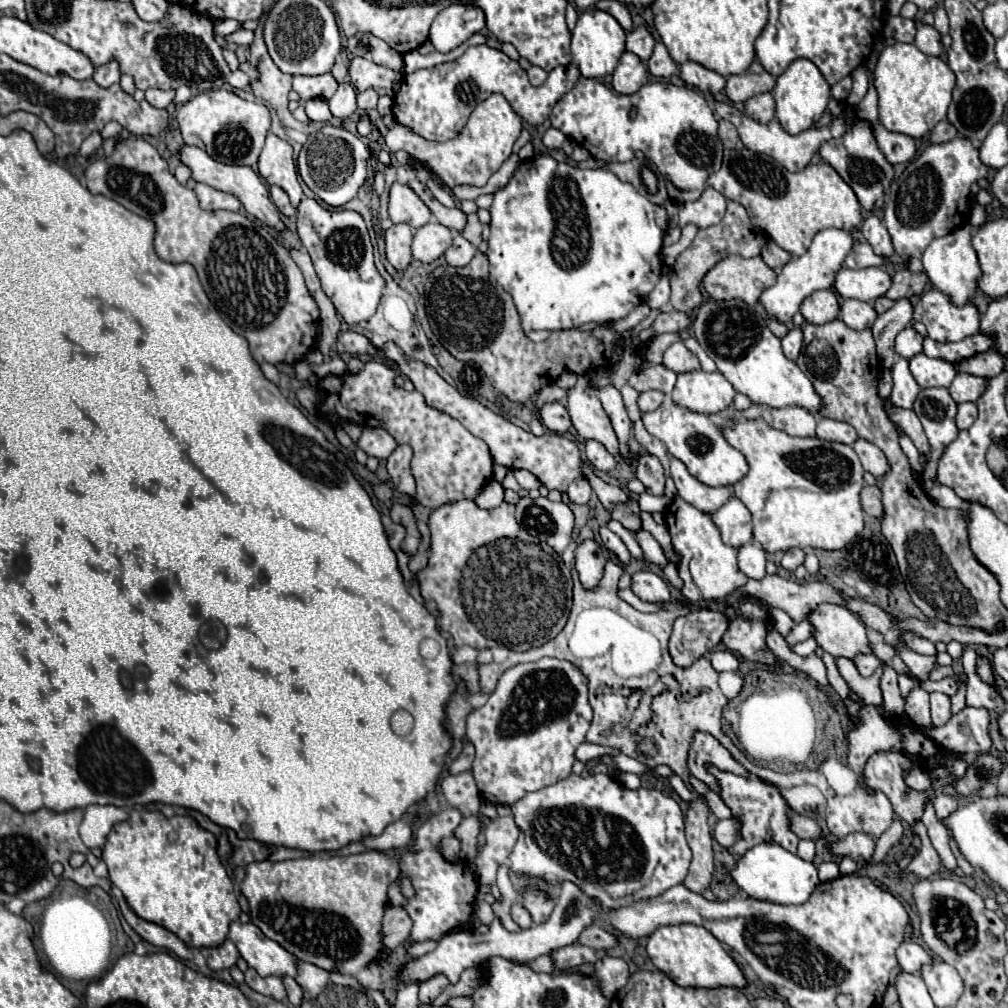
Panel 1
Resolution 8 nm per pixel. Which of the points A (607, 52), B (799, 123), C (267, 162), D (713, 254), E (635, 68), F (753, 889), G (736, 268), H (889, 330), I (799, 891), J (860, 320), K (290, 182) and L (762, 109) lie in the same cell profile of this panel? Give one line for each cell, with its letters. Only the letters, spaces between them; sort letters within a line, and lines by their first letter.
A
B
C K
D
E
F I
G
H
J
L

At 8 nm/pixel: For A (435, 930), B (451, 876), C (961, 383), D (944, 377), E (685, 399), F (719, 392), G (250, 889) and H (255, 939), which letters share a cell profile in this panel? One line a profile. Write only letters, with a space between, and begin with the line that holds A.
A B
C
D
E F
G
H

